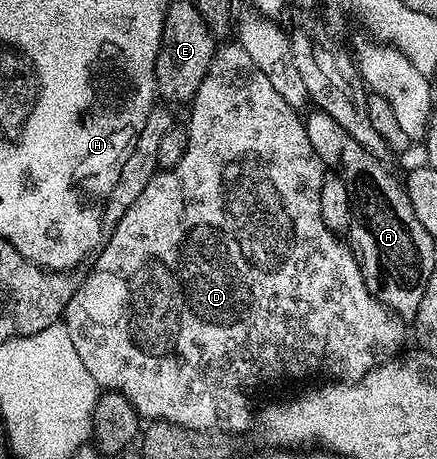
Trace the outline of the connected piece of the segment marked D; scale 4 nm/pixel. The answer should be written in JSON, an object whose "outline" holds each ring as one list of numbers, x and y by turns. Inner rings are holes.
{"outline":[[235,41,229,43,229,47,221,46,217,50,215,57,210,61,206,77,202,77,202,85,198,85,196,96,192,98,192,116,186,121,188,151,185,156,173,168,157,170,150,185,146,185,146,190,138,196,138,201,130,205,126,217,122,217,122,221,118,221,116,228,107,236,108,244,106,239,99,248,92,272,81,278,80,286,76,288,74,297,70,297,62,316,64,328,70,333,70,341,74,341,74,349,78,349,78,357,82,357,82,365,86,365,90,377,94,377,97,388,120,391,128,398,130,405,134,405,141,420,161,419,173,422,174,425,185,426,186,429,221,433,244,431,251,425,252,419,254,423,252,394,255,393,256,387,262,386,263,383,272,383,275,379,300,379,303,375,320,374,329,375,329,380,341,383,353,383,355,379,366,377,370,369,380,367,386,360,395,359,401,354,403,347,400,346,404,343,405,327,399,315,388,310,377,296,370,294,362,273,354,271,350,261,346,261,344,271,334,271,336,275,326,273,314,275,312,279,310,275,302,273,300,277,304,277,304,281,300,285,296,285,294,281,288,283,288,269,278,269,278,265,286,267,286,263,278,263,276,257,270,255,272,243,276,243,276,249,280,249,280,243,274,239,276,235,272,231,272,225,268,223,268,211,317,211,320,208,320,190,326,168,321,163,318,153,314,153,310,137,306,137,304,119,296,116,299,115,297,108,282,101,282,93,275,91,266,73,262,73,262,69,258,69,258,65,250,61,250,53,246,53,246,49,242,49],[328,275,330,279,336,277,334,287,326,283]]}

